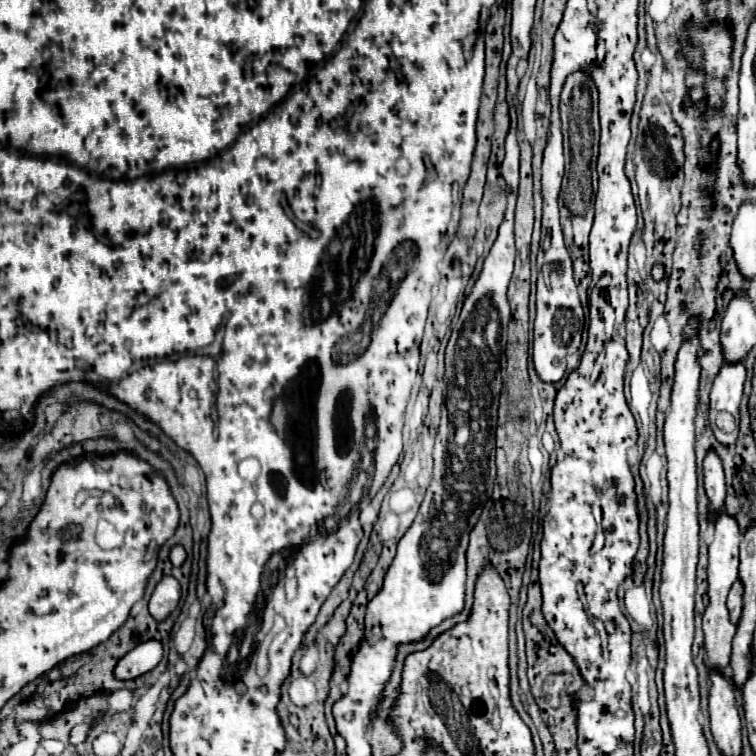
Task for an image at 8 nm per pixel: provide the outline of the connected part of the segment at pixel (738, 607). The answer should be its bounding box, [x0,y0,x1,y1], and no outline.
[728,580,744,624]

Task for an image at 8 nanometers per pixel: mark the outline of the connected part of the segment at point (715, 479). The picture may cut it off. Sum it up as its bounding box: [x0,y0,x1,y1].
[704,448,726,516]

